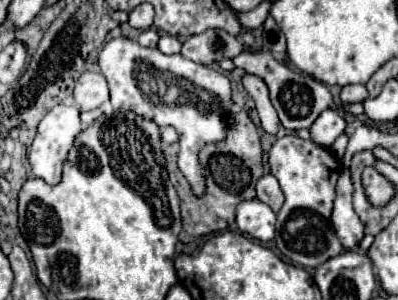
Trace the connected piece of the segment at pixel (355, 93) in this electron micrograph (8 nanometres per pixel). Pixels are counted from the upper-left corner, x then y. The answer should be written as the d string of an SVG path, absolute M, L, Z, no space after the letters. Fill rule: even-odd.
M347 85L341 89L341 101L345 105L351 105L351 103L363 103L367 99L367 89L365 85Z

